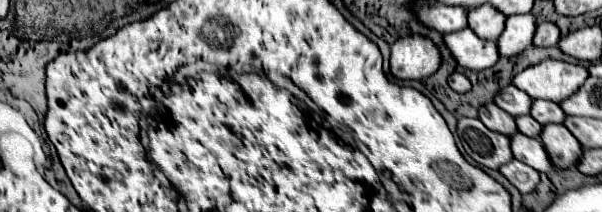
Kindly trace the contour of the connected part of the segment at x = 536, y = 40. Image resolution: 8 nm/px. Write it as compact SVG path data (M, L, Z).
M539 23L533 35L533 45L537 47L553 47L559 41L559 27L555 23Z

